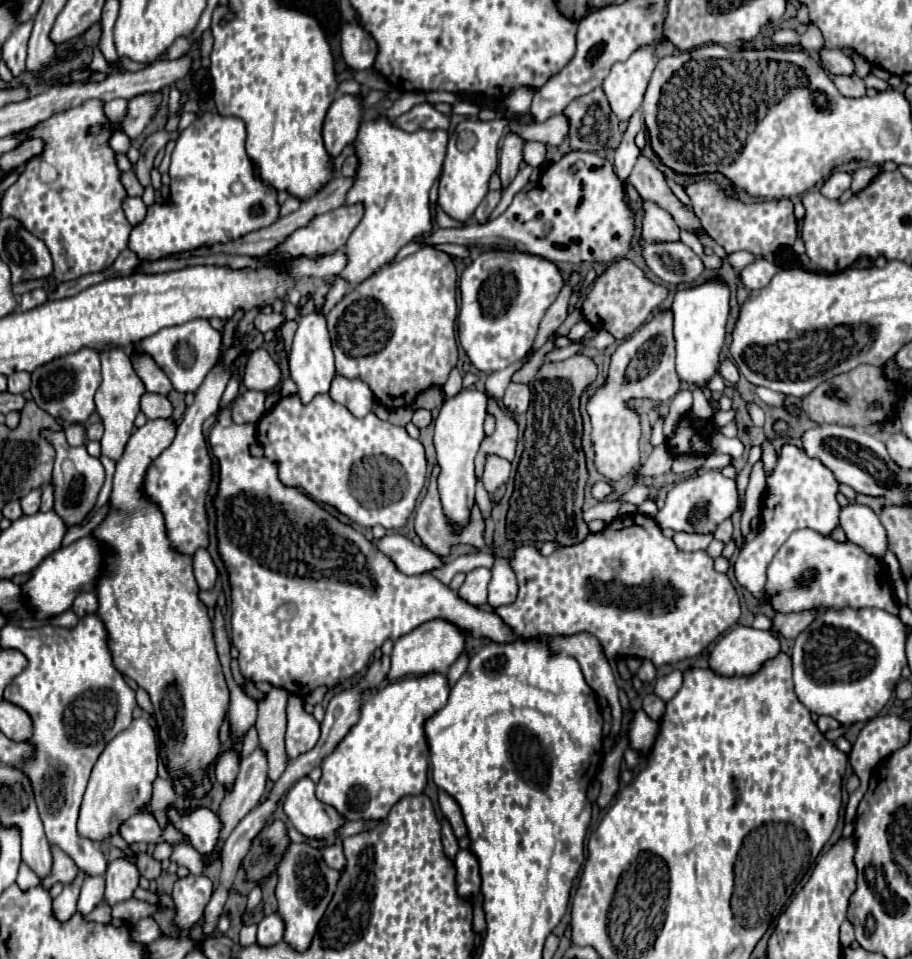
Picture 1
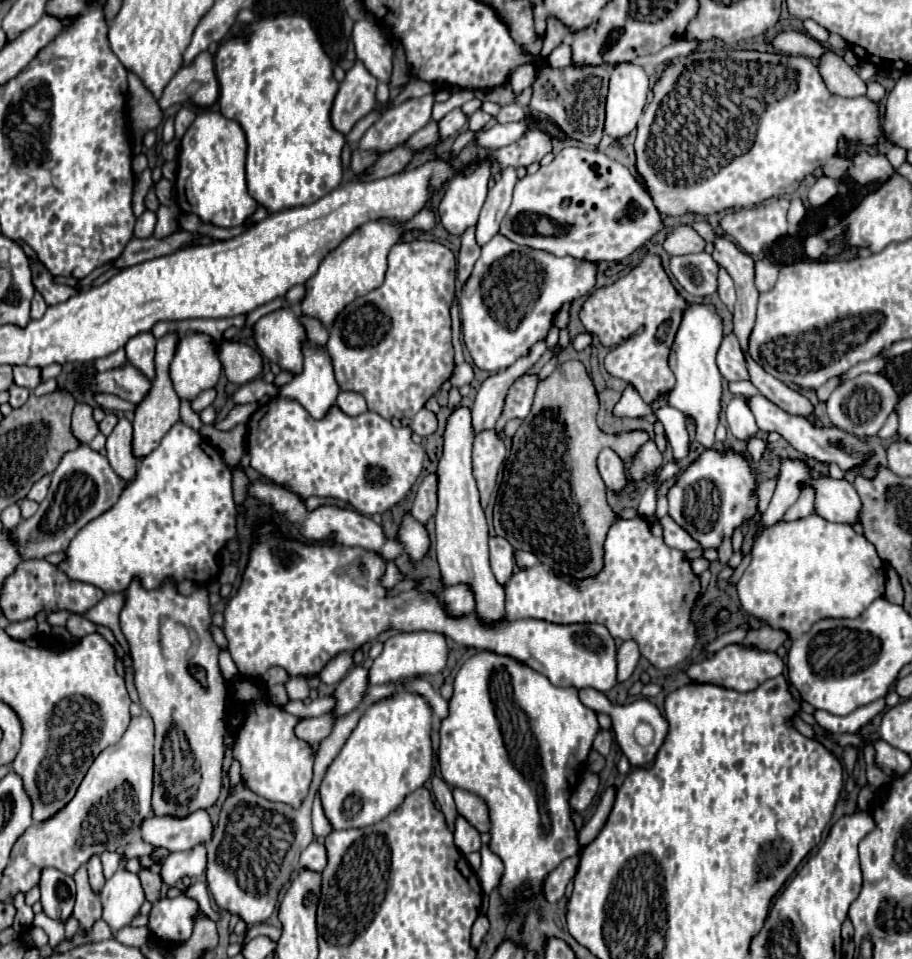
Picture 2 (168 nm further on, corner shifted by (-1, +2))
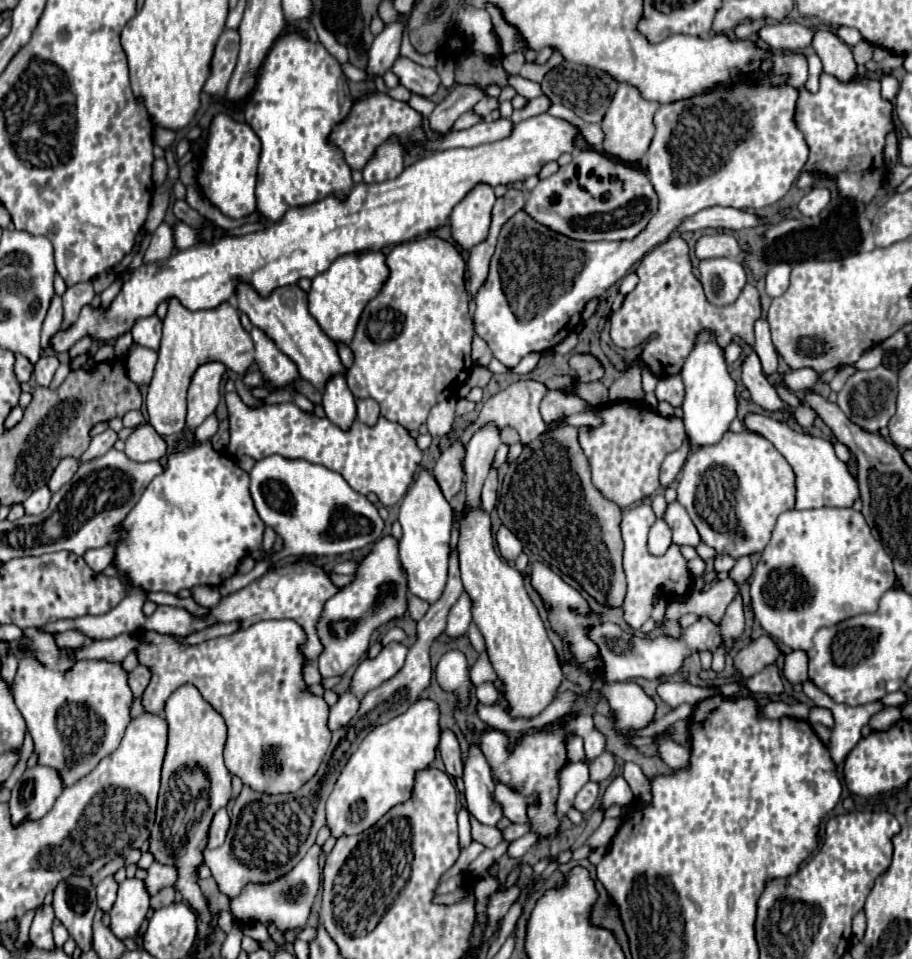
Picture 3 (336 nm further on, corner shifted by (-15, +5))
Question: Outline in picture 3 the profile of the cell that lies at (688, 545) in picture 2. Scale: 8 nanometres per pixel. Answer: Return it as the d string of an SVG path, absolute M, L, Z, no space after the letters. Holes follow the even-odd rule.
M678 502L668 504L668 510L664 514L664 522L670 526L672 530L672 542L678 546L698 546L702 544L702 538L694 526L694 522L690 520L688 512L684 510L684 506L680 506Z

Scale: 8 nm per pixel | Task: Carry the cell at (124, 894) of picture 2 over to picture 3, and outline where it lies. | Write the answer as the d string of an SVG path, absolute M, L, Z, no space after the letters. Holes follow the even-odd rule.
M126 878L120 888L118 888L118 898L112 906L112 910L108 912L112 924L110 924L110 930L120 938L134 938L138 928L142 926L142 922L146 920L146 914L148 914L148 908L150 908L150 894L148 894L148 888L144 884L144 880L138 880L138 878Z

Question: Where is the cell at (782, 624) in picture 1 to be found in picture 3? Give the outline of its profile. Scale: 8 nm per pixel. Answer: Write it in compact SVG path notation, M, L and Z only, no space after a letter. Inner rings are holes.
M760 636L734 656L734 666L744 678L750 678L752 674L760 672L764 666L772 664L778 656L780 656L780 650L776 642L770 636Z

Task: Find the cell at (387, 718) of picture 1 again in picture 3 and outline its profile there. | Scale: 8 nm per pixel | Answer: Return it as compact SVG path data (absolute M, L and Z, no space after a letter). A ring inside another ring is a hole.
M428 698L414 702L404 714L376 726L350 756L326 804L326 818L332 836L360 834L374 826L390 808L410 800L416 774L430 768L440 742L438 704Z

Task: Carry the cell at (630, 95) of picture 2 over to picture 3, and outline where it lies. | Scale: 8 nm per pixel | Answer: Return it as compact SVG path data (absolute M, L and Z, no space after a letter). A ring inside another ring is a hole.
M622 82L610 102L610 108L602 120L602 130L606 134L604 140L604 152L610 156L618 156L624 162L638 162L642 158L642 154L648 150L652 136L654 136L654 124L652 124L652 116L658 110L658 102L650 102L644 100L640 90L628 82Z

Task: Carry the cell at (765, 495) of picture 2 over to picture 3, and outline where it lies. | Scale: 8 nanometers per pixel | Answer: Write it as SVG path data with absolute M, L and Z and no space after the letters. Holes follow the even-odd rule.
M818 508L818 510L788 510L778 516L768 546L754 568L750 582L750 600L756 620L762 628L784 642L792 650L808 650L820 628L834 626L856 614L874 612L884 592L894 586L896 574L892 558L872 536L864 516L854 508Z

